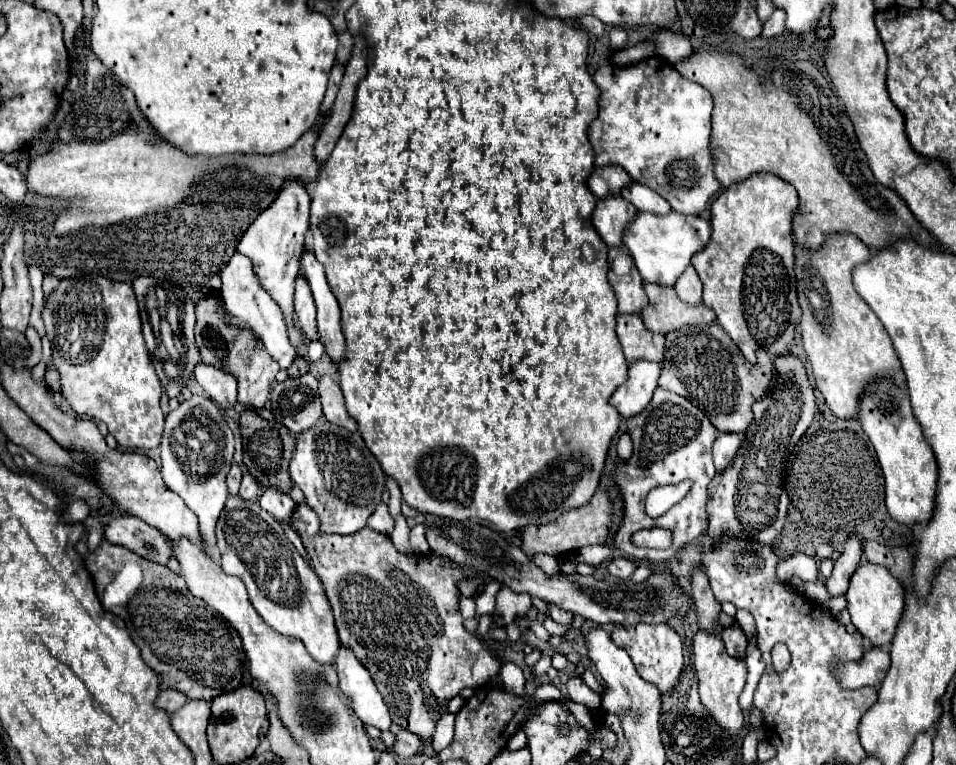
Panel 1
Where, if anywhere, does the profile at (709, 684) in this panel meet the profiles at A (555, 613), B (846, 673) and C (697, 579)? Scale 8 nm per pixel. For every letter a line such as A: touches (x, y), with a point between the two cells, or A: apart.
A: apart
B: apart
C: touches (707, 631)

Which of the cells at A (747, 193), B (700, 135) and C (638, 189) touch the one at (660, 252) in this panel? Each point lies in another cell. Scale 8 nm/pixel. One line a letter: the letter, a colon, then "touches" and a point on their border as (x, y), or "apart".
A: touches (704, 246)
B: touches (684, 213)
C: touches (654, 213)

